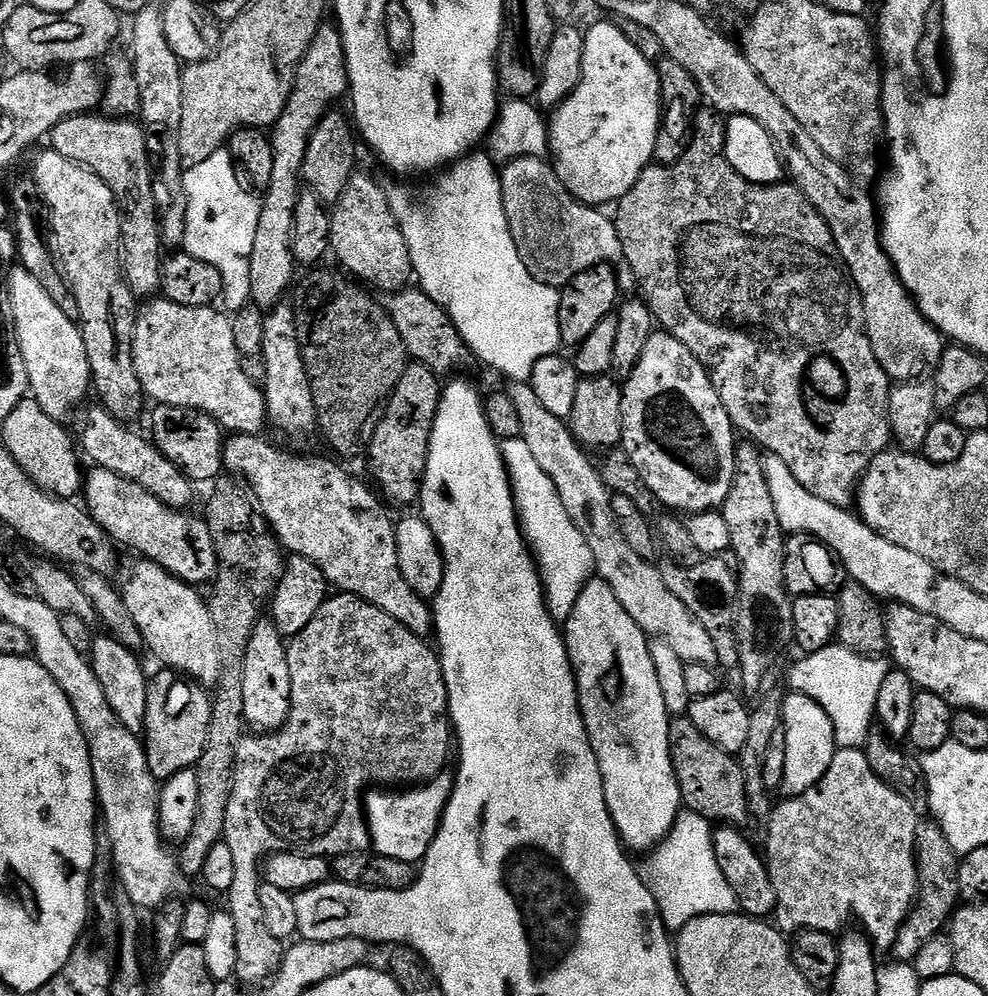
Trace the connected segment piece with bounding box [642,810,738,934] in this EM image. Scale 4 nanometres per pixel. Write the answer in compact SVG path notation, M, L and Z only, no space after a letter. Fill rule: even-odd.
M681 811L672 833L659 849L660 861L655 864L648 860L644 868L642 864L644 882L654 894L657 909L669 933L680 933L691 920L701 916L731 916L737 911L734 890L730 890L722 866L718 866L718 858L714 858L713 831L713 825L697 812Z

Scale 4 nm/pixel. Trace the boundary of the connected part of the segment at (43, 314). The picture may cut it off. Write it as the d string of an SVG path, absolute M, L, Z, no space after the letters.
M13 267L7 282L18 346L22 350L22 362L26 362L31 399L36 400L50 418L67 421L67 416L83 402L84 395L87 392L89 395L92 388L92 371L83 331L73 317L58 310L54 298L42 290L42 285L26 269Z

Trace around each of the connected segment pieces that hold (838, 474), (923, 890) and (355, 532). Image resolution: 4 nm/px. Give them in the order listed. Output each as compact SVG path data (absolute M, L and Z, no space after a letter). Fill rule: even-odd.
M711 106L702 108L695 113L694 131L690 143L684 149L684 157L671 166L653 163L640 175L636 185L618 201L614 223L624 246L626 264L632 267L641 290L645 292L643 295L652 310L655 323L668 335L678 338L682 346L690 349L693 358L707 372L712 385L716 387L718 398L722 398L722 406L726 406L726 414L730 414L732 427L743 435L745 432L750 439L757 440L762 447L768 448L764 450L771 455L782 458L782 462L790 466L794 478L798 478L806 490L834 506L848 508L851 500L853 503L858 481L867 473L872 459L889 451L894 440L892 420L888 417L893 385L874 354L874 346L870 344L862 294L848 273L846 262L842 262L838 246L834 246L834 234L830 234L830 226L826 226L816 207L791 182L755 184L742 178L742 174L738 174L738 170L734 170L728 161L725 117Z
M930 818L916 825L916 868L920 871L920 890L894 945L897 961L915 961L918 950L922 950L930 937L941 935L957 911L960 900L960 862L954 862L955 856L950 856L951 848L946 848L947 840L942 840L943 833L936 830L936 824L930 826Z
M233 435L224 446L224 466L233 477L239 478L250 489L260 515L268 521L269 528L285 553L314 562L314 566L322 570L333 589L362 598L378 606L378 610L386 610L390 618L402 622L402 626L406 626L406 630L415 636L431 637L434 632L432 609L429 601L418 595L410 582L406 582L406 578L402 578L402 566L398 566L396 524L388 517L389 509L382 503L381 497L371 487L368 489L362 481L347 476L335 464L335 459L299 460L260 439L264 438L259 435Z

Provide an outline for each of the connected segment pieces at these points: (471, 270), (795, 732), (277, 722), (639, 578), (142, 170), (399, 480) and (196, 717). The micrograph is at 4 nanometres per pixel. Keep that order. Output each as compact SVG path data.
M510 98L506 102L499 107L496 124L488 136L490 157L484 150L476 150L457 161L448 170L448 178L436 200L429 204L419 204L404 188L391 189L390 199L396 221L410 250L415 279L422 291L448 311L454 326L460 331L460 337L466 341L468 349L479 363L481 360L494 371L512 376L508 378L528 378L542 358L555 356L561 351L560 292L538 282L538 278L526 270L526 262L522 262L518 254L518 246L506 218L500 172L492 165L492 161L497 166L503 166L519 157L547 157L550 152L549 125L531 101Z
M788 694L783 697L782 727L786 730L786 770L782 792L785 797L800 796L830 770L838 747L830 714L809 696Z
M262 618L254 626L254 634L246 650L246 666L242 674L242 702L247 727L260 734L280 731L292 709L286 640L268 618Z
M512 382L507 385L506 391L510 402L514 402L514 410L518 410L518 418L522 418L521 435L534 453L534 459L538 466L546 470L550 482L558 490L558 498L562 498L562 506L566 506L566 514L582 530L586 538L586 546L596 559L596 572L599 579L614 590L618 602L634 618L636 625L642 629L653 640L666 642L689 664L711 664L715 665L718 660L718 649L712 644L710 634L700 625L670 594L663 581L659 567L653 561L643 560L641 556L626 542L626 534L622 532L622 526L614 514L612 498L613 489L600 477L600 469L593 462L587 451L576 441L571 427L559 420L553 409L542 406L538 394L534 394L531 383Z
M79 114L66 117L58 122L51 132L50 142L52 142L51 151L62 154L62 158L66 158L70 162L88 168L98 178L102 178L102 182L106 182L106 186L110 186L110 190L116 195L122 213L120 247L124 280L133 296L137 298L155 297L161 291L160 225L162 221L158 203L156 204L158 188L154 183L154 160L150 155L150 140L145 129L132 118L113 118L103 114Z
M412 362L404 371L394 394L388 399L388 411L374 430L374 438L366 449L366 460L372 463L372 476L376 479L375 487L379 495L389 505L415 505L420 499L430 434L438 414L441 395L441 377L433 374L426 366Z
M160 670L148 682L148 693L146 694L146 706L148 707L148 720L144 723L142 743L144 753L150 766L150 774L158 782L174 778L187 768L196 768L202 758L202 750L206 750L206 738L210 734L210 718L212 717L212 701L209 689L203 684L190 682L188 677L171 670Z

